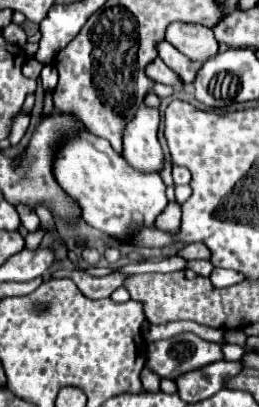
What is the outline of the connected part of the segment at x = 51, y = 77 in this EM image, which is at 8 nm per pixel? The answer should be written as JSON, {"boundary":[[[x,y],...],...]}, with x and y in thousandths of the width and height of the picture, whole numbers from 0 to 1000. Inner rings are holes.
{"boundary":[[[174,162],[174,167],[166,167],[166,177],[158,177],[166,221],[174,221],[174,226],[205,226],[205,221],[212,221],[212,211],[220,211],[220,192],[228,192],[220,172],[212,172],[205,162]]]}

